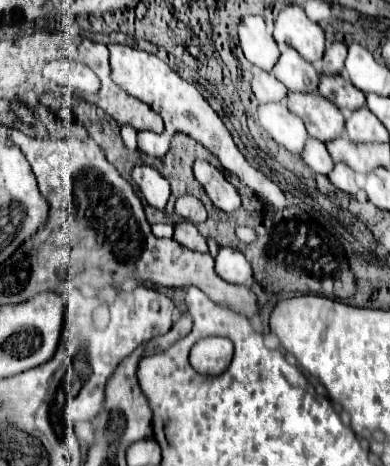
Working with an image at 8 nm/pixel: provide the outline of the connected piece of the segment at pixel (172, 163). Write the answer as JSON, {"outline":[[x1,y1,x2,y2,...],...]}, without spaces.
{"outline":[[176,139,172,141,170,153,162,159,162,175,172,185,170,199,178,199,184,193,190,193,198,199,208,199,202,185,192,175,192,163,194,159,188,159,188,147,196,147,196,141,192,139]]}

